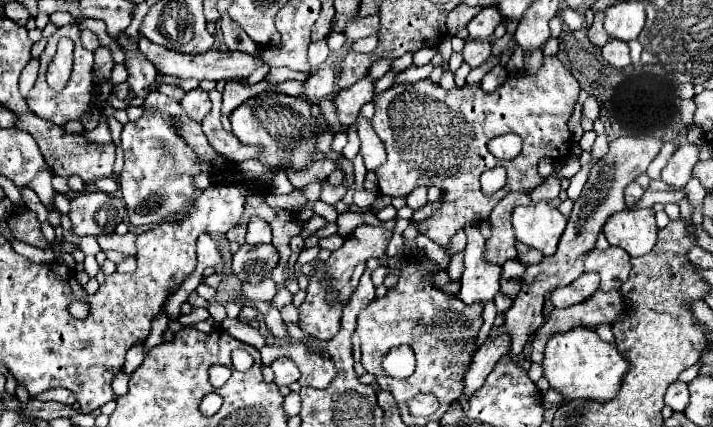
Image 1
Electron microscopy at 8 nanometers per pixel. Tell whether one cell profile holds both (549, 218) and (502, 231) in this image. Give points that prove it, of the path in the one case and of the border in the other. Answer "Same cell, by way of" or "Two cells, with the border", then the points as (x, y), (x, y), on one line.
Two cells, with the border (516, 240), (514, 229), (511, 225), (510, 216), (513, 214), (515, 207), (527, 206), (532, 203)

